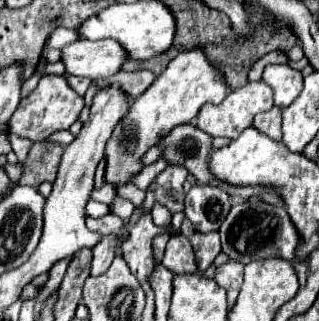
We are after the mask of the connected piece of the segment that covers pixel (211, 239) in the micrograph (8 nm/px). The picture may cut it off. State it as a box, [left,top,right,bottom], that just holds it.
[181,218,221,272]

